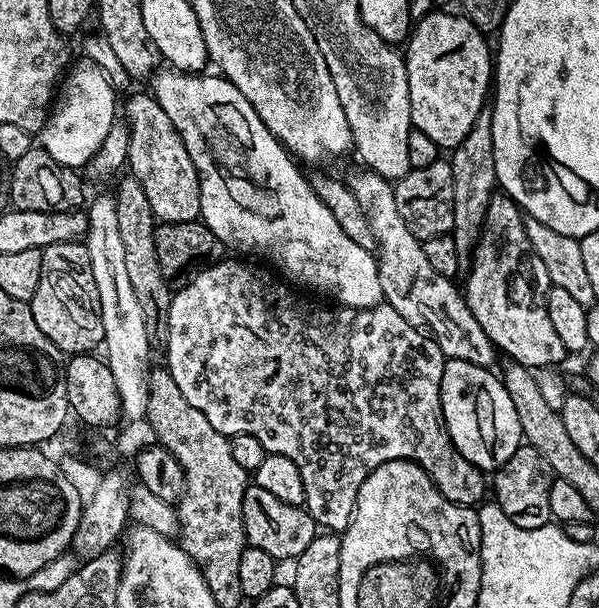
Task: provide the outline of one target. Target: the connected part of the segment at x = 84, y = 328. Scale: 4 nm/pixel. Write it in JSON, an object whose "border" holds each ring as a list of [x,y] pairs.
{"border":[[[58,242],[42,249],[42,278],[30,307],[38,330],[42,330],[60,352],[88,354],[103,345],[102,310],[98,306],[98,286],[94,286],[94,274],[90,271],[87,243]]]}

